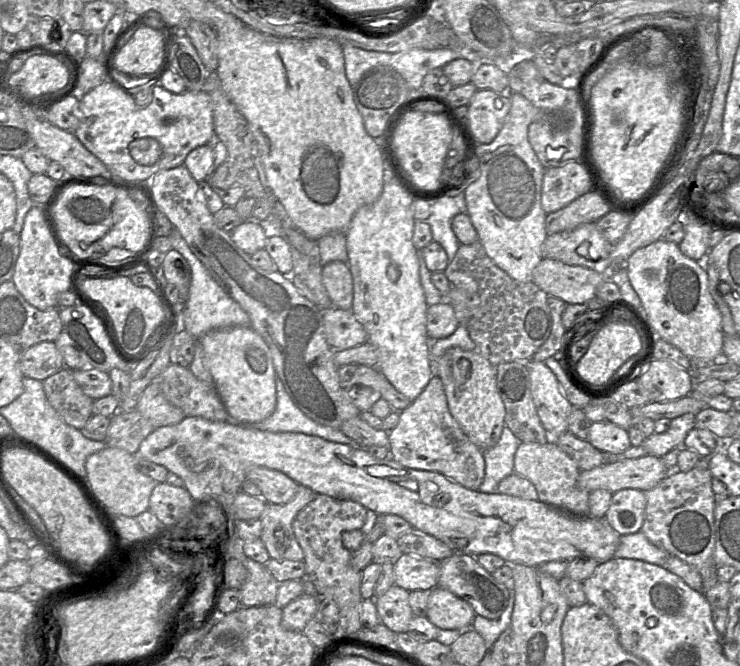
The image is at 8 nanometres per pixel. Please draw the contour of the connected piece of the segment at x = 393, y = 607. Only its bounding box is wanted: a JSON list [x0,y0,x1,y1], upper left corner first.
[374,584,414,633]

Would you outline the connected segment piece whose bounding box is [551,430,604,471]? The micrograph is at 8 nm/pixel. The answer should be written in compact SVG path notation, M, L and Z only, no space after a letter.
M569 430L551 440L575 461L580 471L604 464L604 452L596 449L587 440L576 437Z

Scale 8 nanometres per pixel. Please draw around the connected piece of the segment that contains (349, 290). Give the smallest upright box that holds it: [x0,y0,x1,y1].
[322,261,353,310]

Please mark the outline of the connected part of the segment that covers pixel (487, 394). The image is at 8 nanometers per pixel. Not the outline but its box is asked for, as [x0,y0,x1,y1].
[434,347,505,451]

